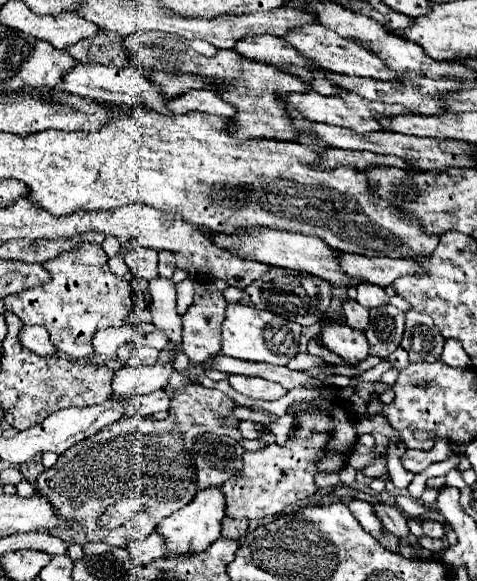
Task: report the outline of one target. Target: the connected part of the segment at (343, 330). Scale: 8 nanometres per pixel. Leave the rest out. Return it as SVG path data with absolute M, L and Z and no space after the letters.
M332 320L322 328L320 336L326 348L342 356L348 364L356 364L368 356L368 344L364 332L350 328L348 324Z

